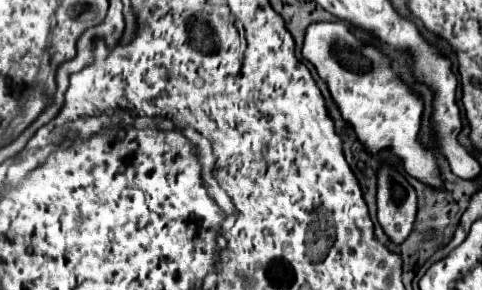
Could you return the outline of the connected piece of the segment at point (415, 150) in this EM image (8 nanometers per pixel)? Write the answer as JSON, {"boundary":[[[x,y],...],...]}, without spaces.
{"boundary":[[[342,22],[312,24],[306,30],[302,54],[308,62],[314,64],[318,76],[328,84],[328,90],[344,120],[354,126],[366,150],[378,152],[380,148],[388,146],[398,158],[402,158],[408,174],[416,176],[432,188],[442,188],[434,154],[416,142],[422,102],[390,70],[386,56],[382,56],[374,46],[362,44]]]}

